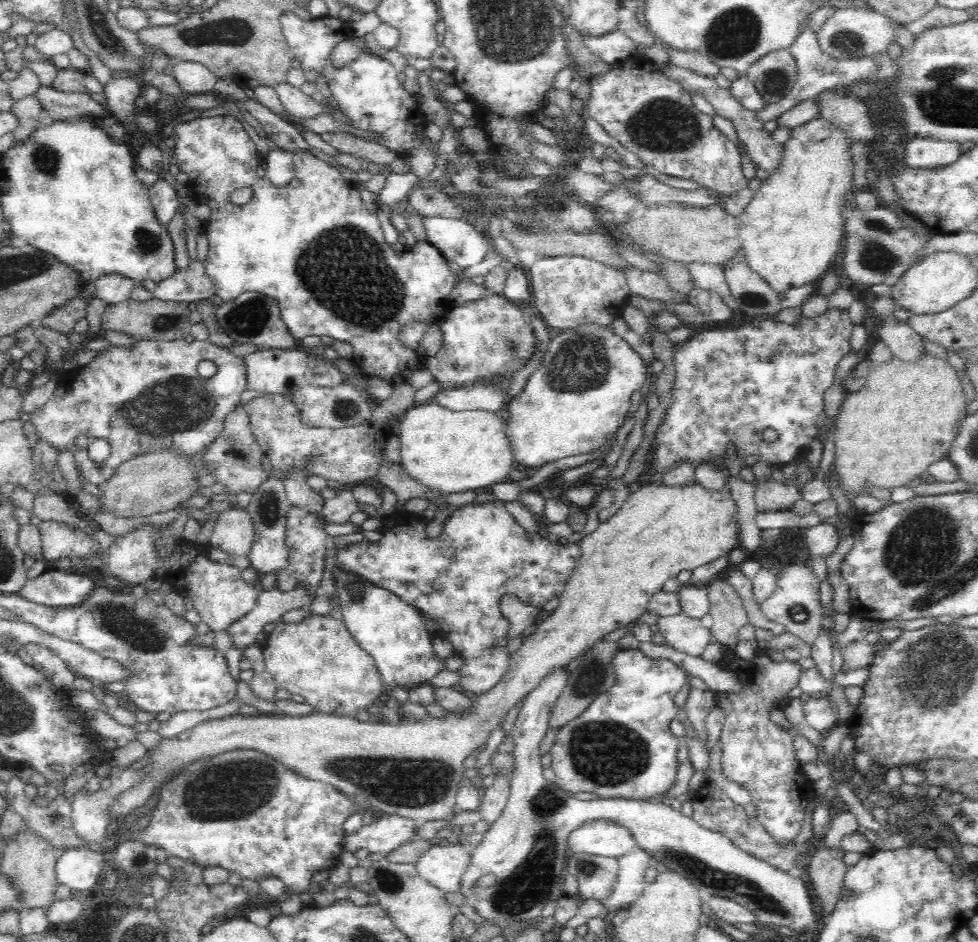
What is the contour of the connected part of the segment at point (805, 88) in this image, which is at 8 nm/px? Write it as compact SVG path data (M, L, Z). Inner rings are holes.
M806 14L804 22L800 24L800 32L798 32L798 36L794 38L794 42L790 46L798 69L795 87L784 98L769 104L764 110L757 113L757 118L764 122L779 118L785 112L792 110L797 104L815 98L820 93L830 91L832 88L840 88L840 86L846 86L846 84L852 84L852 82L864 80L864 78L869 78L870 80L888 80L888 78L896 78L900 74L900 69L892 63L892 58L896 58L902 52L902 46L899 43L886 48L884 52L878 52L874 56L835 59L833 56L821 51L816 33L811 29L809 18L810 14Z

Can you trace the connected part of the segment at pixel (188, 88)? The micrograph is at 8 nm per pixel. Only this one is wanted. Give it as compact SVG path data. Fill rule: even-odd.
M194 61L178 62L173 66L171 75L186 94L213 91L217 79L207 66Z

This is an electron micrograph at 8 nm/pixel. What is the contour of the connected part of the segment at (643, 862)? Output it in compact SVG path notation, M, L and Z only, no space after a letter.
M638 847L617 860L620 869L618 884L616 884L612 896L601 900L602 904L607 908L604 913L610 914L608 916L608 926L610 926L609 920L612 914L618 910L624 910L643 894L644 888L648 884L644 878L646 868L654 864L651 857Z

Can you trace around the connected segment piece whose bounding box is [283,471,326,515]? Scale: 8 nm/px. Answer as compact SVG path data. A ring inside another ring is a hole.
M288 472L286 480L287 500L293 508L302 509L310 514L322 514L324 501L320 493L313 492L306 483L307 472Z

